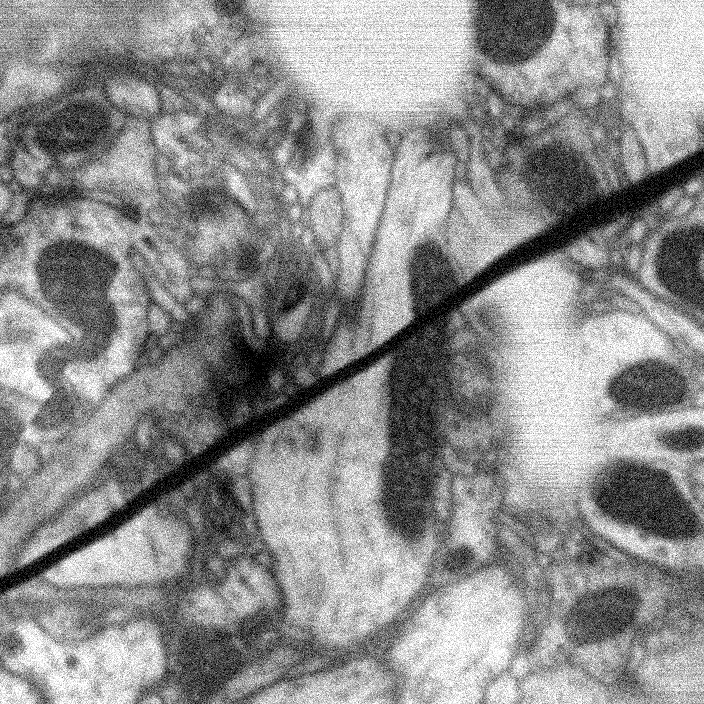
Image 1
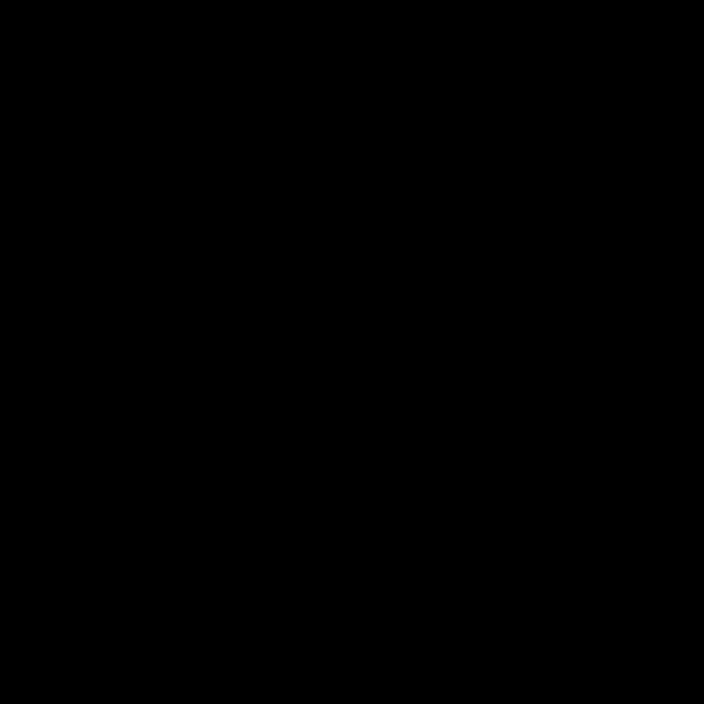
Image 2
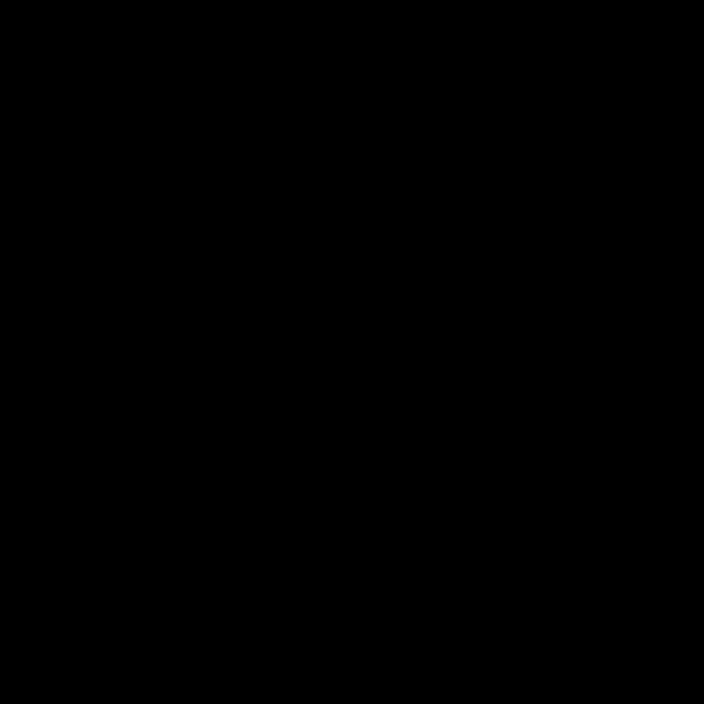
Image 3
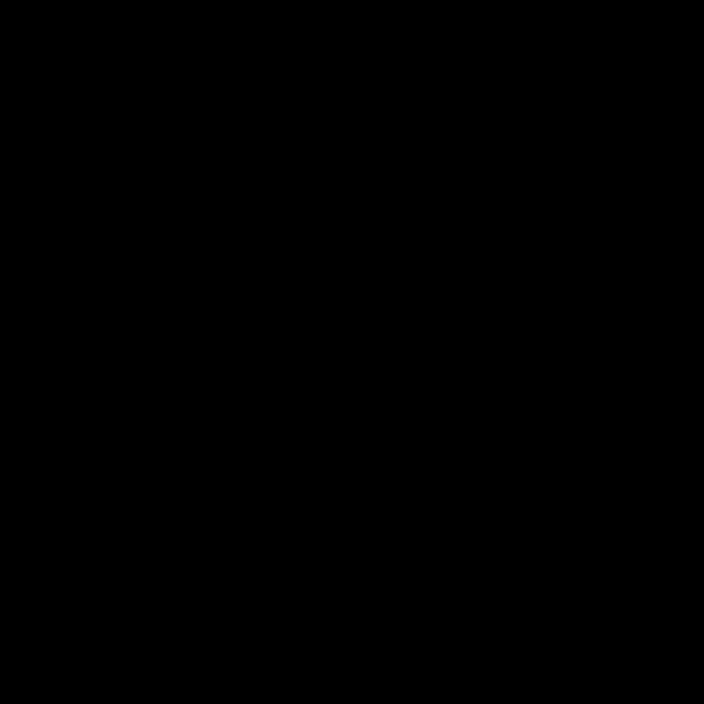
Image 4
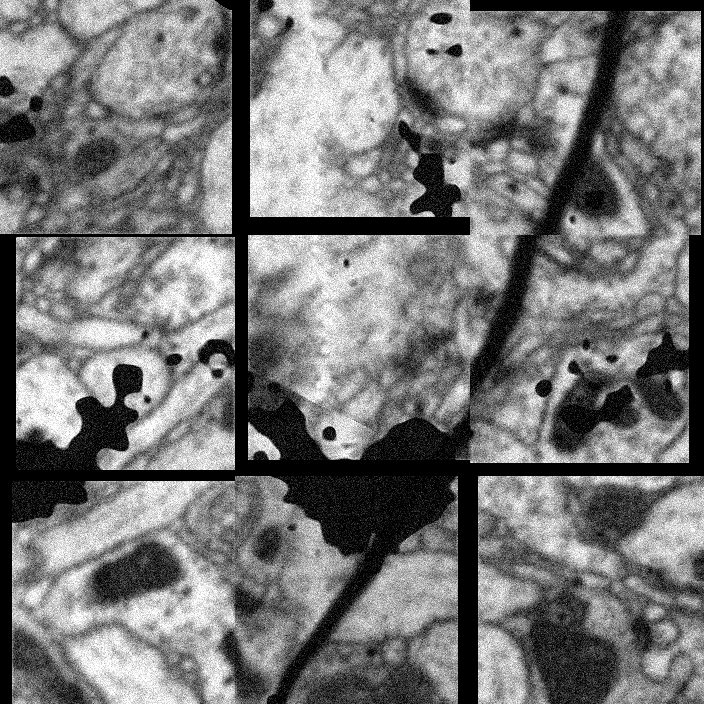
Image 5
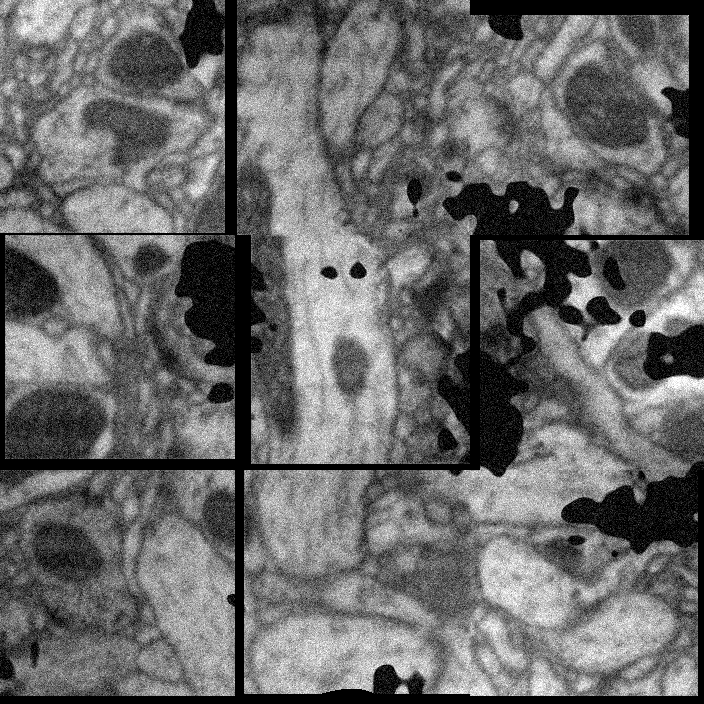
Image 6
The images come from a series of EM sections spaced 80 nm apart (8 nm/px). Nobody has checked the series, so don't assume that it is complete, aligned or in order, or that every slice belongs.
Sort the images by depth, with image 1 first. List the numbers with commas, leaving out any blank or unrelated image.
1, 6, 5

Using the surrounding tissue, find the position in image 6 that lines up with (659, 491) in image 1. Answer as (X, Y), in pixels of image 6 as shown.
(24, 427)

